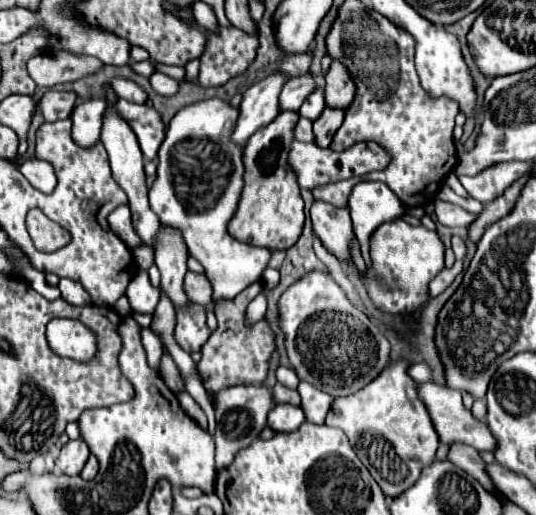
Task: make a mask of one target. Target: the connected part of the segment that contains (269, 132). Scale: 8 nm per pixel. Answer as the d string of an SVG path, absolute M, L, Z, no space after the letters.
M282 111L276 121L272 121L272 125L264 125L264 129L260 129L260 133L254 133L244 147L244 191L238 211L228 225L230 233L238 241L276 251L292 247L302 233L304 201L296 173L292 173L292 165L288 165L288 145L292 145L294 141L294 127L298 119L298 113Z

